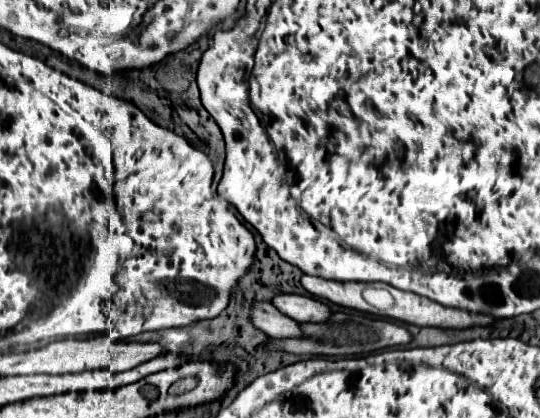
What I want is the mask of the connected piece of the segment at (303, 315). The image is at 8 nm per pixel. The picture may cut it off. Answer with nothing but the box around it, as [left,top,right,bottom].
[271,294,331,322]

